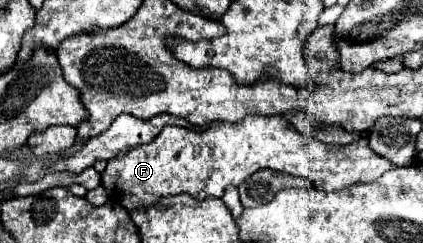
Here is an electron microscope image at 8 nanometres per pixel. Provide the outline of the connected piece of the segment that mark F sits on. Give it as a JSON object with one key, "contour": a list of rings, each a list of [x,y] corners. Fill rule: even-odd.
{"contour":[[[248,115],[242,121],[236,123],[210,123],[208,129],[204,131],[192,131],[186,127],[178,125],[166,125],[162,133],[140,147],[132,147],[126,153],[118,153],[118,157],[108,161],[106,171],[102,173],[102,185],[106,187],[110,199],[118,205],[124,205],[128,211],[152,205],[160,197],[170,197],[170,195],[180,195],[188,193],[196,199],[206,199],[208,195],[212,197],[222,197],[224,189],[228,185],[240,185],[244,183],[252,173],[258,169],[274,169],[290,175],[302,175],[314,183],[314,187],[324,189],[324,191],[340,191],[346,189],[358,181],[376,181],[392,169],[392,163],[388,159],[378,157],[370,147],[368,139],[360,137],[352,145],[326,145],[314,137],[308,137],[290,125],[282,117],[262,117],[262,115]]]}

